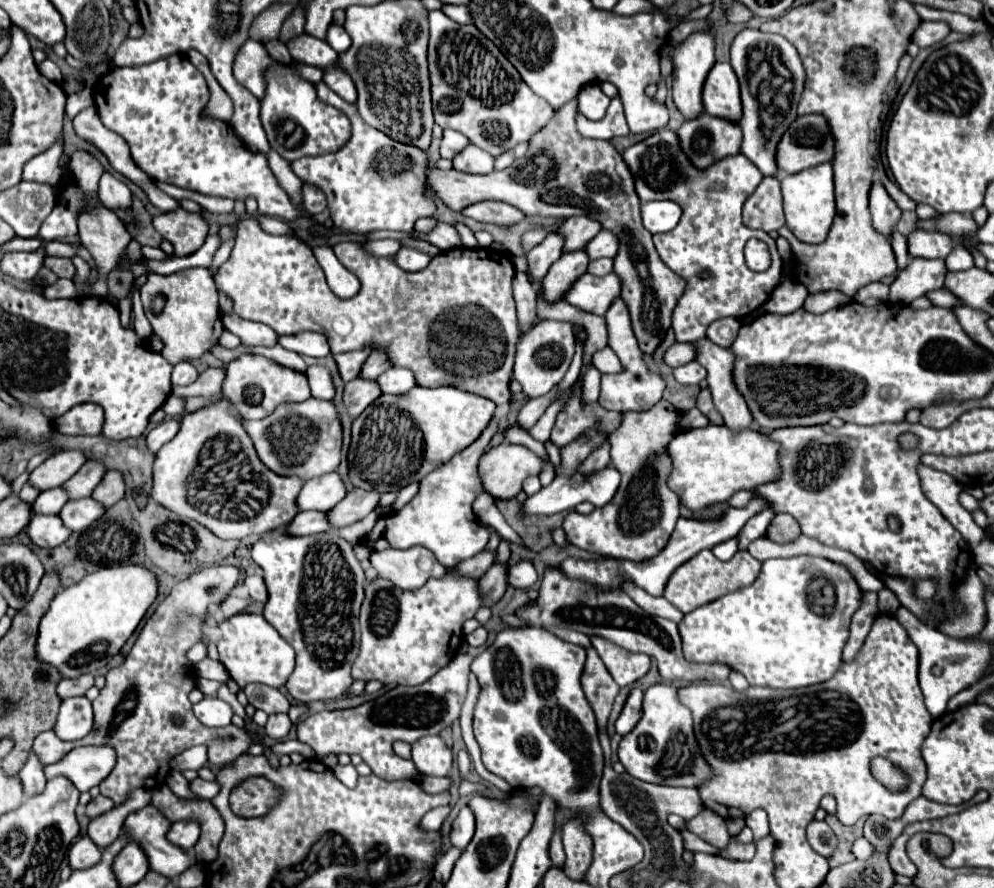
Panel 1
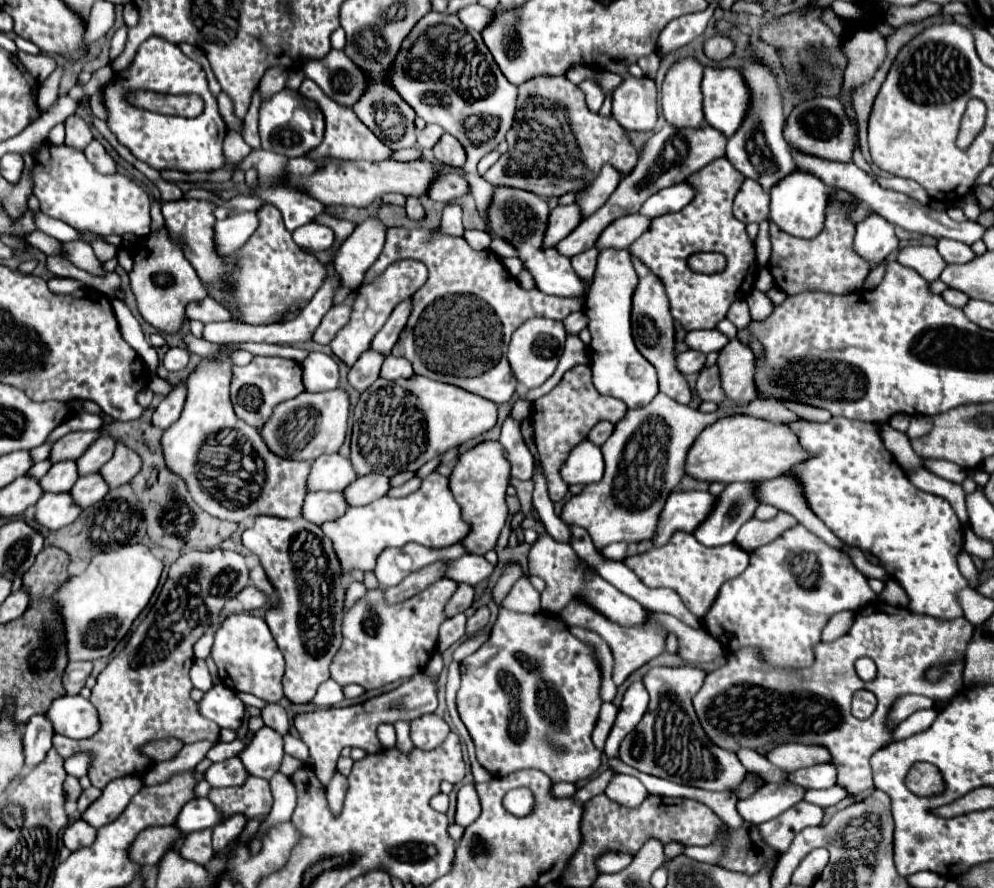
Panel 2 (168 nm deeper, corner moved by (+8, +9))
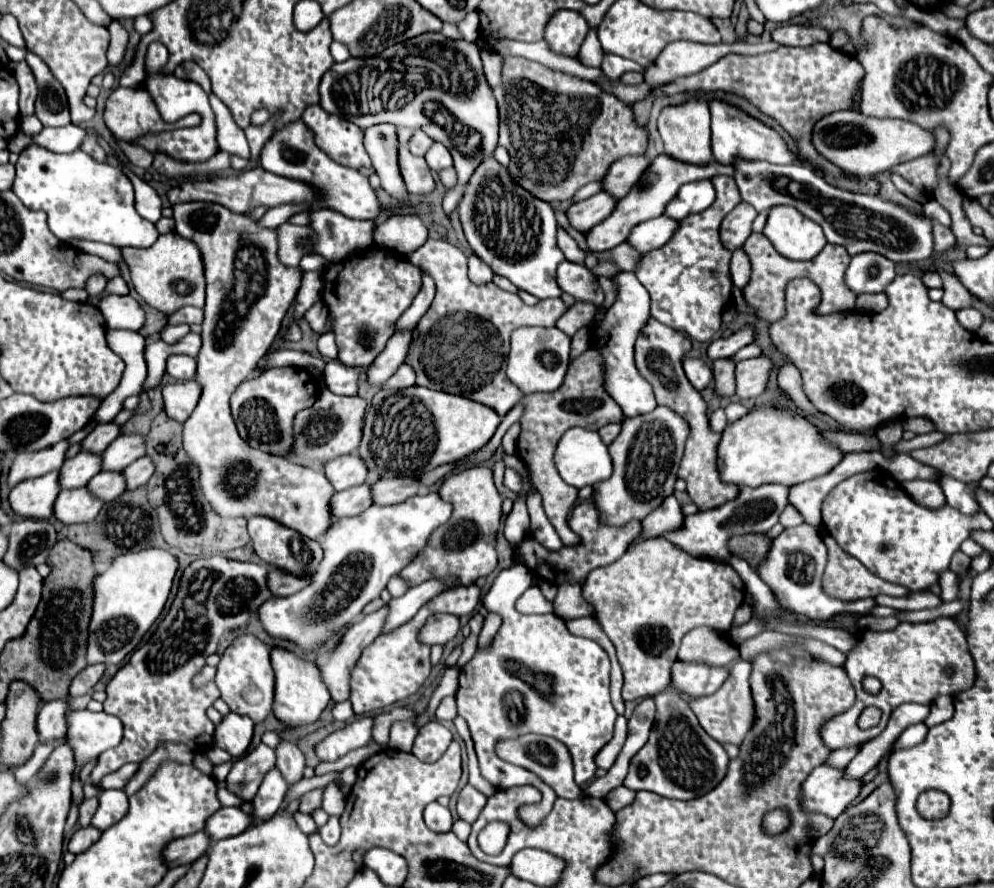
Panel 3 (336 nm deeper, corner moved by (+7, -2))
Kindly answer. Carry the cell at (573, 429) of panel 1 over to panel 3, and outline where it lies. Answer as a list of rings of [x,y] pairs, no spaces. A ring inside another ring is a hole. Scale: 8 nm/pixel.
[[[596,349],[584,351],[570,365],[560,389],[556,389],[554,393],[534,393],[530,397],[524,397],[522,403],[524,403],[524,415],[520,419],[522,431],[518,437],[518,455],[522,457],[522,461],[526,461],[530,465],[532,483],[536,485],[538,493],[542,495],[542,505],[544,505],[546,517],[554,525],[562,543],[568,547],[580,545],[580,537],[570,531],[568,521],[566,521],[566,517],[572,511],[574,501],[578,497],[578,489],[566,485],[566,481],[560,477],[556,463],[554,463],[554,451],[556,451],[560,437],[570,427],[598,431],[602,425],[622,423],[622,419],[624,419],[618,403],[614,399],[610,399],[608,393],[602,389],[602,357],[600,357],[600,353]]]

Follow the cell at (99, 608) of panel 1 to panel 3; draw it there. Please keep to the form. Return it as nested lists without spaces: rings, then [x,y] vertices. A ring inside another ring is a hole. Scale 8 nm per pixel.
[[[144,549],[116,557],[110,567],[94,577],[94,607],[88,625],[88,665],[118,665],[140,643],[158,619],[172,589],[178,561],[162,549]]]

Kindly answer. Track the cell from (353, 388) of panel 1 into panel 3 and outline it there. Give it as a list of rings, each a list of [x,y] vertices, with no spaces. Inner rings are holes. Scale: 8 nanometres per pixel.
[[[394,333],[394,337],[390,337],[384,351],[366,369],[366,381],[370,385],[384,385],[394,375],[394,371],[404,363],[410,337],[412,333]]]

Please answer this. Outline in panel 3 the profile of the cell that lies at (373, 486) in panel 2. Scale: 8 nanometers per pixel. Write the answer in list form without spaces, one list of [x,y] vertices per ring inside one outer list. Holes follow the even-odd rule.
[[[412,477],[404,479],[380,479],[370,487],[374,505],[396,505],[420,491],[420,483]]]

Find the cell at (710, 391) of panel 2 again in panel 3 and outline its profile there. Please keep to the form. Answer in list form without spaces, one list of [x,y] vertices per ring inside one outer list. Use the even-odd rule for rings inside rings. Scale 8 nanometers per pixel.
[[[718,359],[712,365],[714,371],[714,391],[718,397],[734,395],[734,363],[728,359]]]

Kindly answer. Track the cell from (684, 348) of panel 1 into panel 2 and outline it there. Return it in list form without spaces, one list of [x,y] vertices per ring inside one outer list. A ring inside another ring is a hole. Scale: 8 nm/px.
[[[695,330],[695,332],[689,332],[685,338],[685,344],[689,348],[699,350],[703,354],[719,352],[727,342],[729,342],[729,338],[719,330]]]

